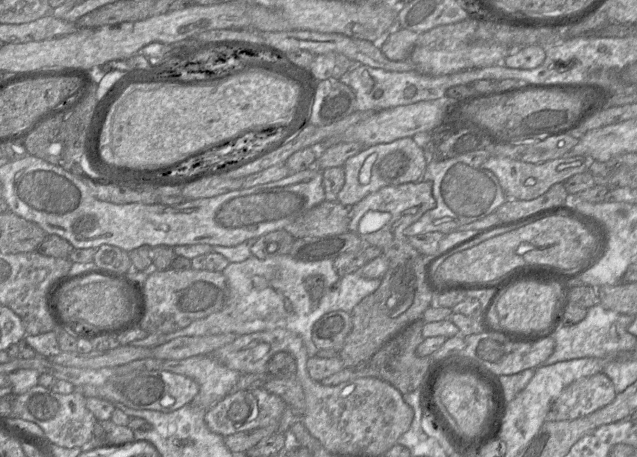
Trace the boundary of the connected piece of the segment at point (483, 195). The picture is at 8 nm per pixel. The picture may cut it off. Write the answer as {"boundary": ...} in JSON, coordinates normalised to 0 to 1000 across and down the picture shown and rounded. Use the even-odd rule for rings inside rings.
{"boundary":[[[771,319],[694,352],[672,348],[661,394],[678,398],[678,422],[684,438],[684,451],[641,495],[636,514],[644,519],[672,508],[692,508],[700,514],[725,492],[760,477],[791,446],[796,429],[782,389],[772,374],[760,368],[760,354],[769,341]]]}

